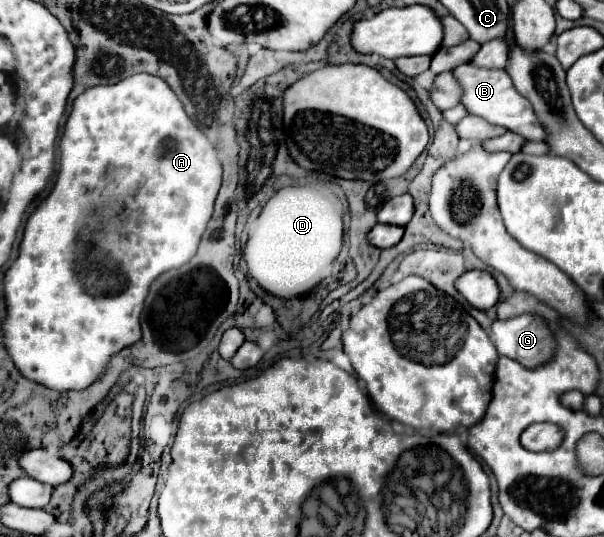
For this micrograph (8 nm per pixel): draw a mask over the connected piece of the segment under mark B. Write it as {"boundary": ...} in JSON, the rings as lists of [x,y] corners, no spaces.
{"boundary":[[[466,63],[466,65],[456,67],[454,75],[464,87],[462,103],[466,105],[468,113],[484,117],[492,125],[502,125],[508,131],[514,131],[528,141],[544,141],[548,137],[548,131],[544,127],[540,127],[540,119],[536,117],[536,111],[532,109],[532,103],[528,99],[524,99],[512,87],[512,81],[506,75],[506,71],[502,71],[502,69],[500,71],[482,71],[482,69]]]}

